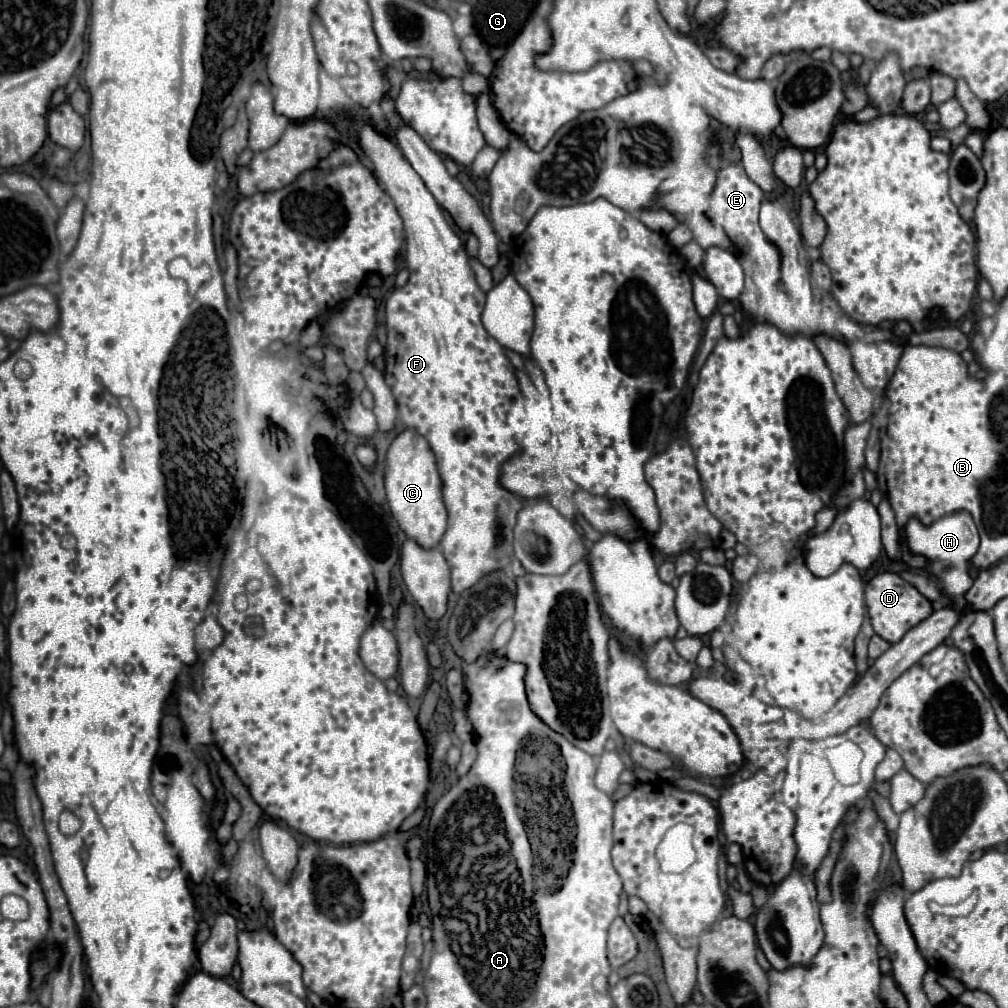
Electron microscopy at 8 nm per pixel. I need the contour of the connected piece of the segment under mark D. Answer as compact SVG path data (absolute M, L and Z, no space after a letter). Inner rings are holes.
M893 572L877 574L875 578L871 578L867 582L865 604L867 604L867 612L869 612L875 634L879 634L883 640L887 640L891 644L899 642L909 628L913 628L915 624L919 624L933 612L931 602L923 594L919 594L919 590L915 586L911 586L899 574L893 574Z

